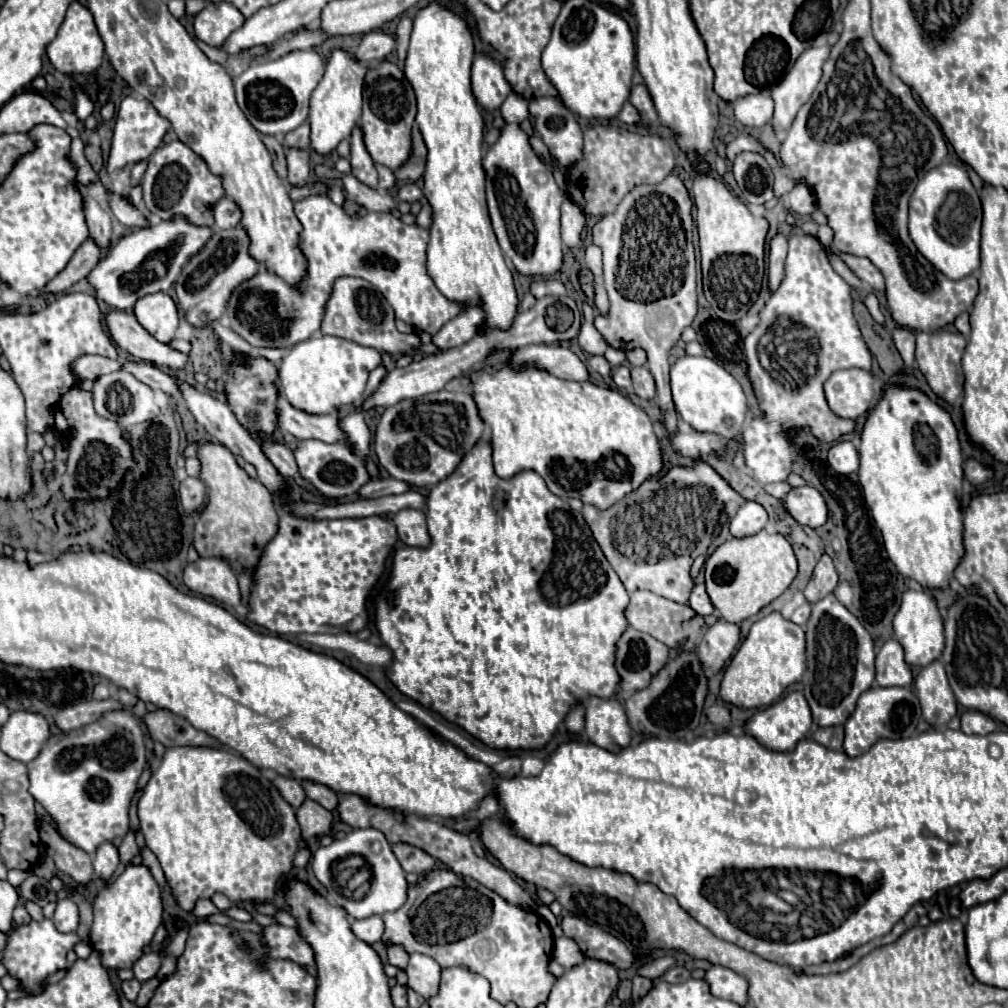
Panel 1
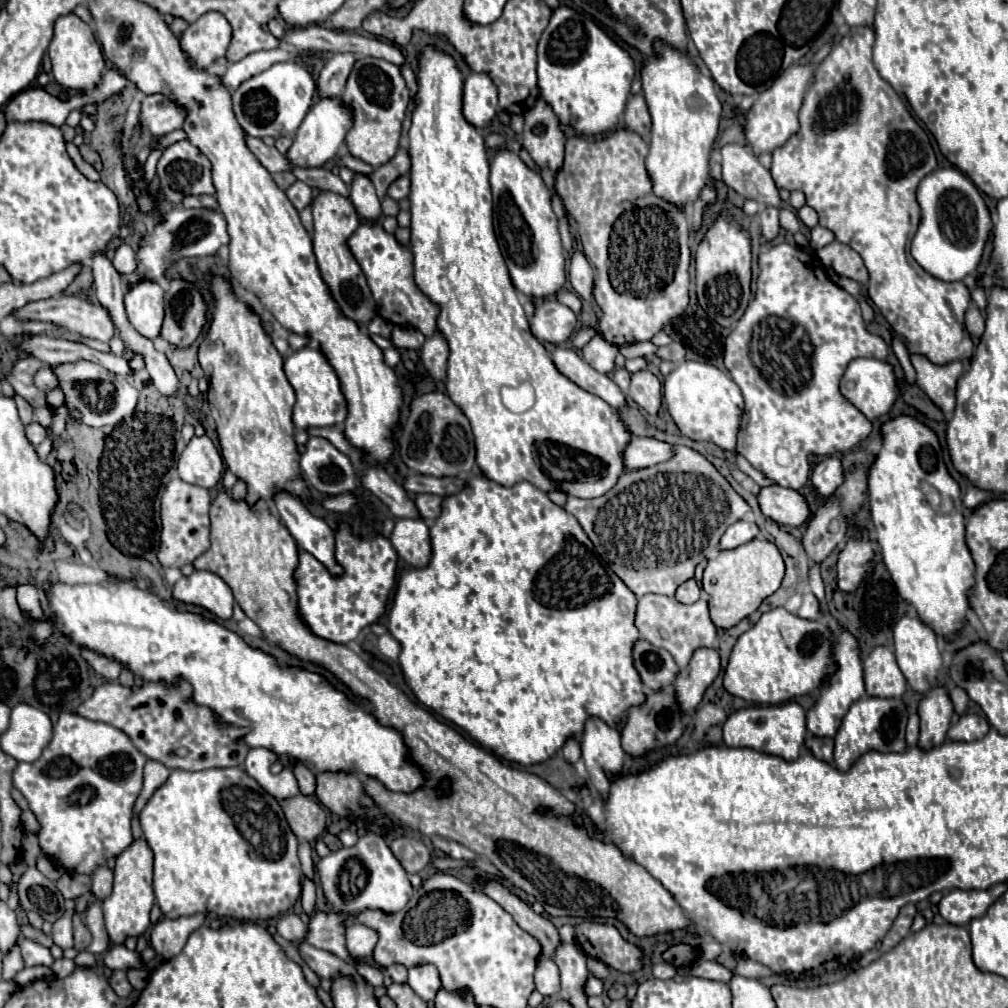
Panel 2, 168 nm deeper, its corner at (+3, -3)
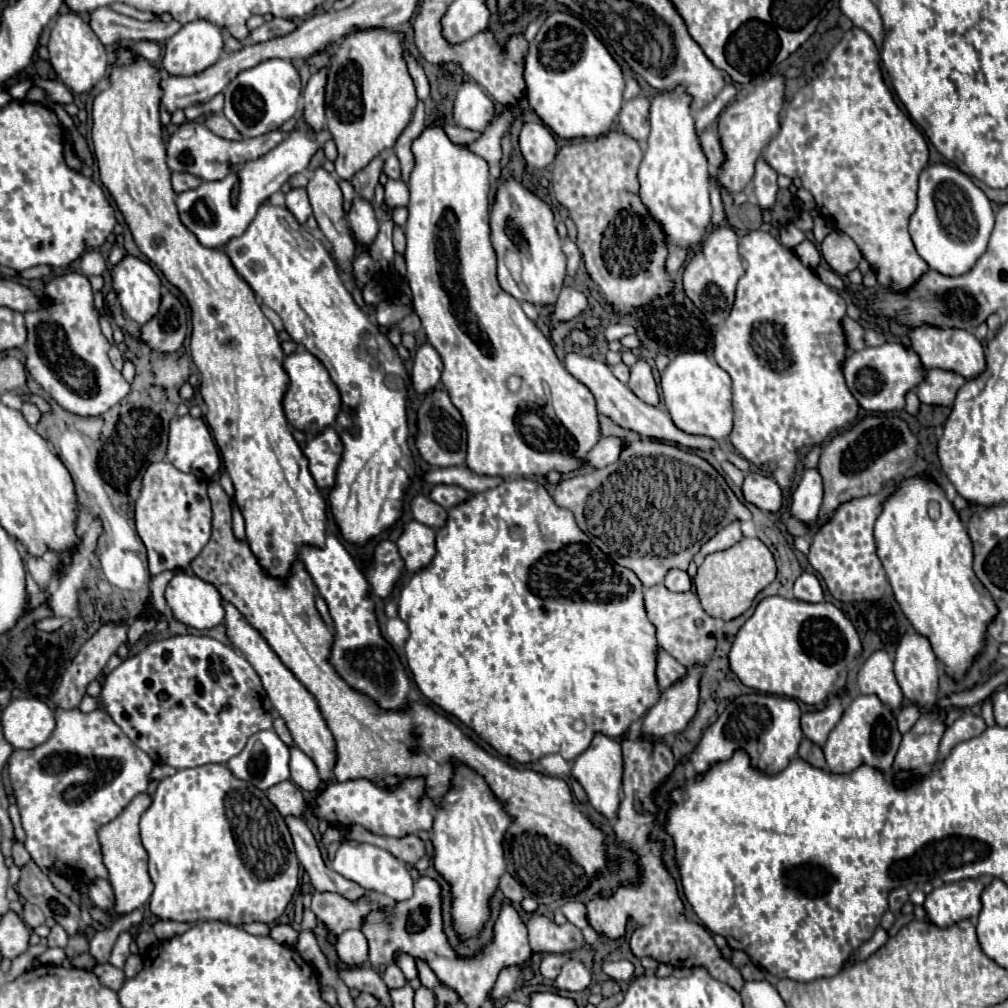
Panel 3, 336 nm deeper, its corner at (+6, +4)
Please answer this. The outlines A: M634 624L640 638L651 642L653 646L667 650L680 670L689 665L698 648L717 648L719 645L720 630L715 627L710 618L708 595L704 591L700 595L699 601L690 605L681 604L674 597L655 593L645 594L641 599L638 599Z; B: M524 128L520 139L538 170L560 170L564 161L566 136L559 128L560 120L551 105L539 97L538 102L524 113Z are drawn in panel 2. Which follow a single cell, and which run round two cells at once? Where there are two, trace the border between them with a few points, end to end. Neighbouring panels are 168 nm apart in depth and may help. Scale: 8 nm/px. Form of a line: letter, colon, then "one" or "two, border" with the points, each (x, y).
A: one
B: one

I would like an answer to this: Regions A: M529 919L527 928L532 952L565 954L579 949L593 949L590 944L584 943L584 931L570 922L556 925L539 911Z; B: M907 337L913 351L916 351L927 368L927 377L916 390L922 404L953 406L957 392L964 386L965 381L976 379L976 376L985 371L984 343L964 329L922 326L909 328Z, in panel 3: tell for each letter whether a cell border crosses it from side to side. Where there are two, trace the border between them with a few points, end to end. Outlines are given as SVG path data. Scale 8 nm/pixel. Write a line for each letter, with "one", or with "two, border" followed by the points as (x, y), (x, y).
A: one
B: two, border (927, 369), (943, 368), (945, 370), (952, 370), (961, 374), (966, 379)

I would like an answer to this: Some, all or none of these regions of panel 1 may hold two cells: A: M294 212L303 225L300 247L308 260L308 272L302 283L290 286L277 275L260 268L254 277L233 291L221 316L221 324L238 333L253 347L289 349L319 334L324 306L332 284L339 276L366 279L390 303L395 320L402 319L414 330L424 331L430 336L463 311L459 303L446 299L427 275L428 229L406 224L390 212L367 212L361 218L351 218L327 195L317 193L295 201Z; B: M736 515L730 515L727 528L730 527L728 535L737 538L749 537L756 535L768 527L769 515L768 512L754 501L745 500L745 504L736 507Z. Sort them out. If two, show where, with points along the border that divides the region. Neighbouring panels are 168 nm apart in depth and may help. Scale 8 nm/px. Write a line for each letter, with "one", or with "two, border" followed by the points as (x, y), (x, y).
A: one
B: one

